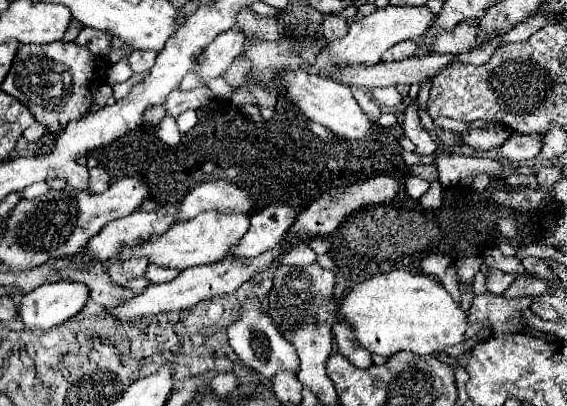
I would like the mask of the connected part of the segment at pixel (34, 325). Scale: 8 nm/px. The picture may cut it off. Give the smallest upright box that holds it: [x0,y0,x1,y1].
[17,281,87,329]

